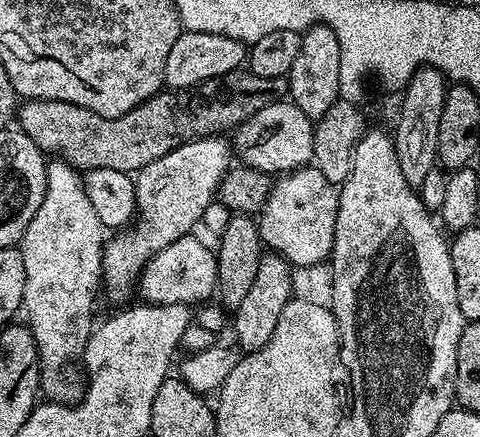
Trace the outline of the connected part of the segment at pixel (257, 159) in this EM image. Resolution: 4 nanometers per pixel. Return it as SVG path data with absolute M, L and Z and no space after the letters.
M286 99L265 106L258 116L249 118L234 129L233 152L248 168L256 168L268 174L286 174L296 168L308 167L313 161L313 134L315 125L312 120Z

